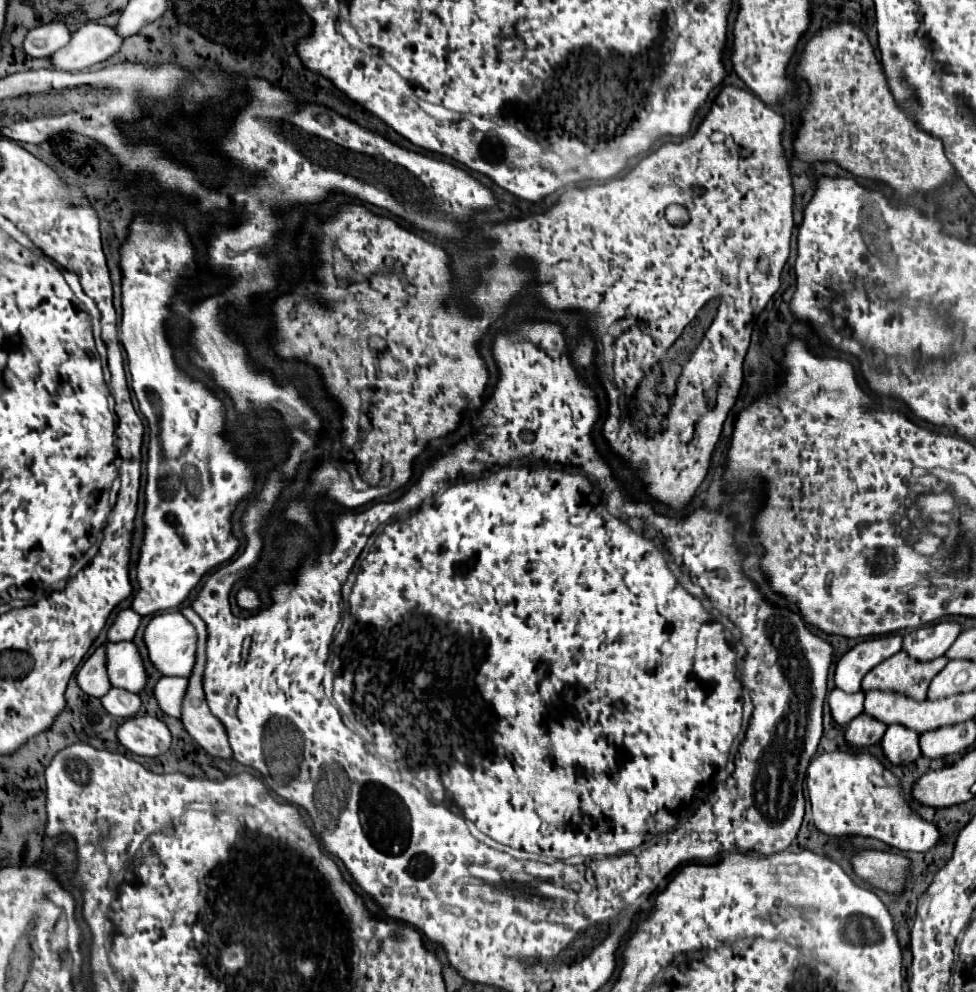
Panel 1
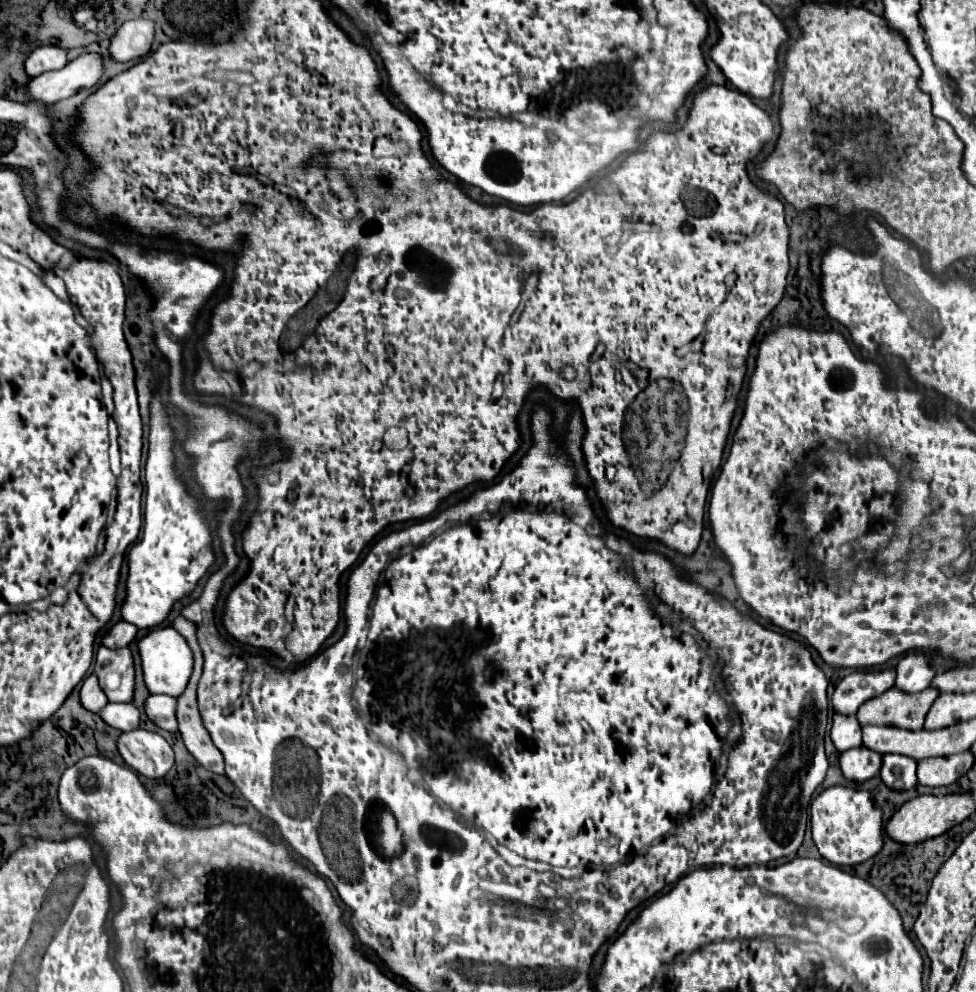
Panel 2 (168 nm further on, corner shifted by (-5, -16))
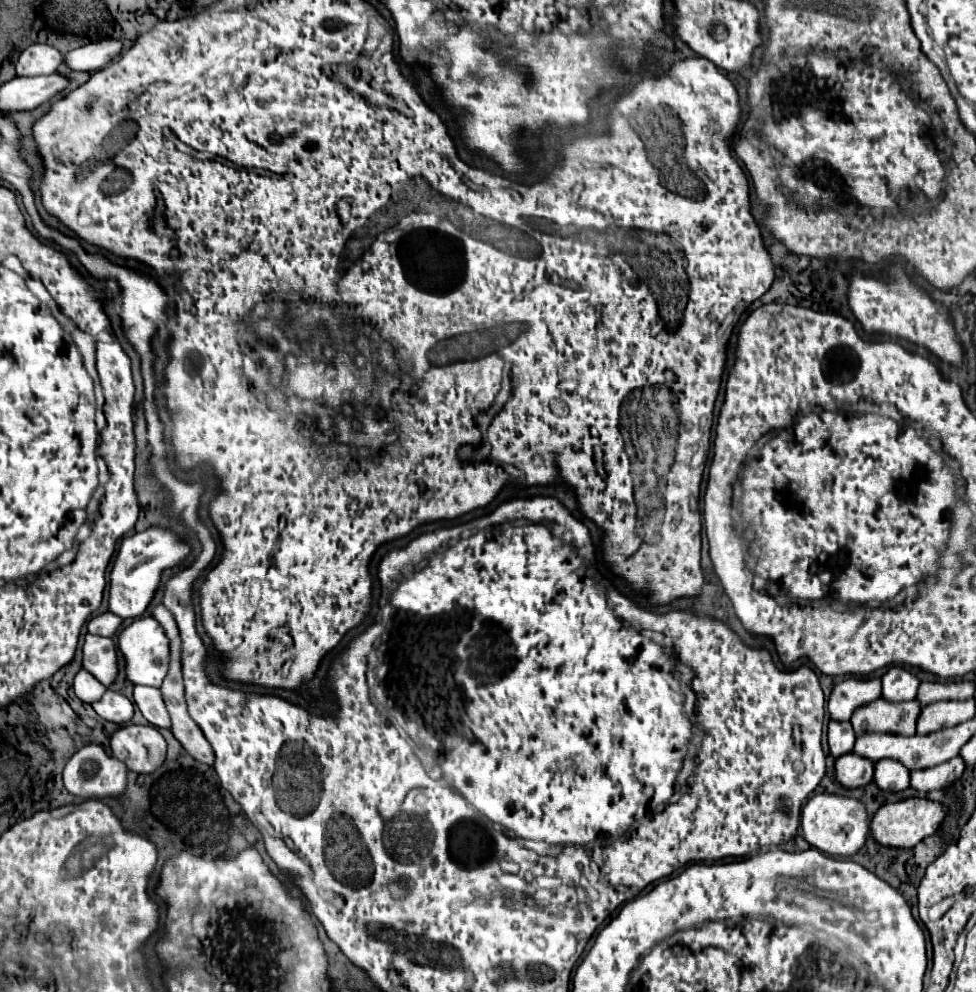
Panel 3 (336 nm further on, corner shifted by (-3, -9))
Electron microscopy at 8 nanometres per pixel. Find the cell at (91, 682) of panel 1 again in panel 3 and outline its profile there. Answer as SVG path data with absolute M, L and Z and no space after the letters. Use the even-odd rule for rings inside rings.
M80 669L80 673L74 679L74 693L80 701L94 703L102 697L102 693L106 693L106 687L100 681L96 681L96 677L90 675L86 669Z

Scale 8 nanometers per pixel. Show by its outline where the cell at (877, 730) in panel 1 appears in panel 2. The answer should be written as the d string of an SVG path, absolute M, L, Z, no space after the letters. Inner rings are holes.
M864 746L840 754L842 774L848 780L858 782L858 784L874 778L878 774L878 770L880 770L880 764L882 764L882 756L878 756L876 752L864 748Z

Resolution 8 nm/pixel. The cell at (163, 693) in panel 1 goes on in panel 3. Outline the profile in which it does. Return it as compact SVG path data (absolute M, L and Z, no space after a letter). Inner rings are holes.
M134 687L134 701L138 705L138 709L142 711L142 715L148 719L150 725L154 727L166 727L170 729L172 721L170 721L170 713L162 701L162 693L160 689L154 687Z

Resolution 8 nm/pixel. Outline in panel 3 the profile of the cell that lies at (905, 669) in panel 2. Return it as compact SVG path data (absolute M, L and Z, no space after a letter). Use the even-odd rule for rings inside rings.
M890 667L888 673L882 677L882 697L890 701L910 701L916 697L918 691L918 677L902 667Z

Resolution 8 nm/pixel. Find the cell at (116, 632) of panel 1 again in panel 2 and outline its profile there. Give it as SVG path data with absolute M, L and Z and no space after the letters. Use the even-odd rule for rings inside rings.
M116 622L104 636L102 636L102 644L108 648L124 648L128 646L134 638L136 638L138 628L128 624L128 622Z

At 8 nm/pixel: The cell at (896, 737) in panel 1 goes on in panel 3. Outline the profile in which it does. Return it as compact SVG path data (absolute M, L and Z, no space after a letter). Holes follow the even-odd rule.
M884 759L876 763L874 781L884 791L902 791L910 787L910 771L894 759Z

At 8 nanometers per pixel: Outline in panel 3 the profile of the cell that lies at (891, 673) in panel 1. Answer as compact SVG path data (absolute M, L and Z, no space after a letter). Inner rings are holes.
M880 697L878 701L858 707L852 713L852 727L854 733L866 733L866 729L878 729L888 733L916 733L916 719L922 711L922 705L918 699L914 701L902 701L902 703L890 703L888 699Z

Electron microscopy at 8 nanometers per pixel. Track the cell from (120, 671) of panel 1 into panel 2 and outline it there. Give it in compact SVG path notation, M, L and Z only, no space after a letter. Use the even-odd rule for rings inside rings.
M100 646L96 652L94 674L110 702L132 702L134 696L134 662L128 648L110 650Z

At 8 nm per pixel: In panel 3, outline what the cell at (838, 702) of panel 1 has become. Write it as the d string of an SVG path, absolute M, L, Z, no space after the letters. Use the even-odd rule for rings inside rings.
M830 721L828 725L828 747L834 757L846 755L848 751L854 749L854 729L850 721Z

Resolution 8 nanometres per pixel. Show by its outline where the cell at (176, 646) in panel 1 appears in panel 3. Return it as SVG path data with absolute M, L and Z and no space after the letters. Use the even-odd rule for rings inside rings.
M140 617L130 627L120 633L120 651L126 657L126 675L134 685L160 687L168 675L170 665L170 639L166 637L162 625L154 617Z

